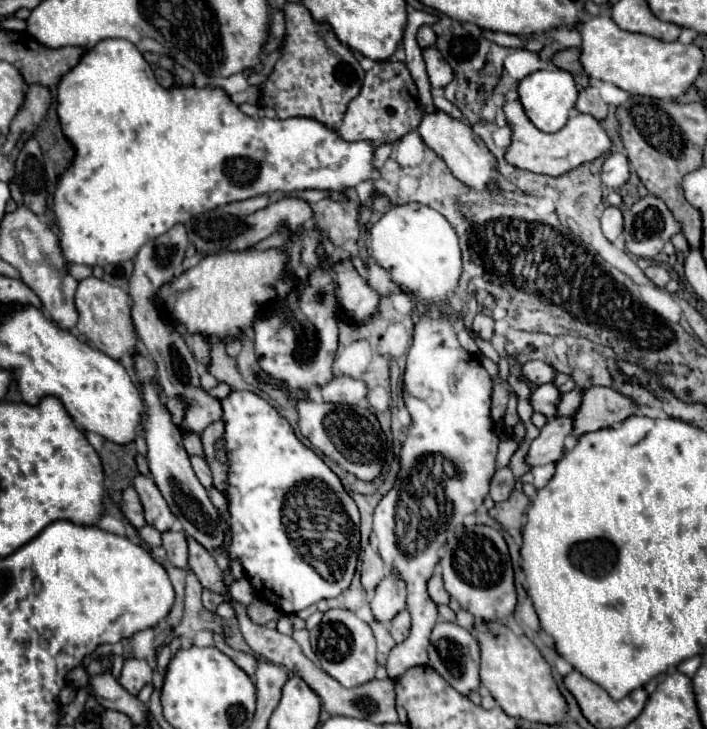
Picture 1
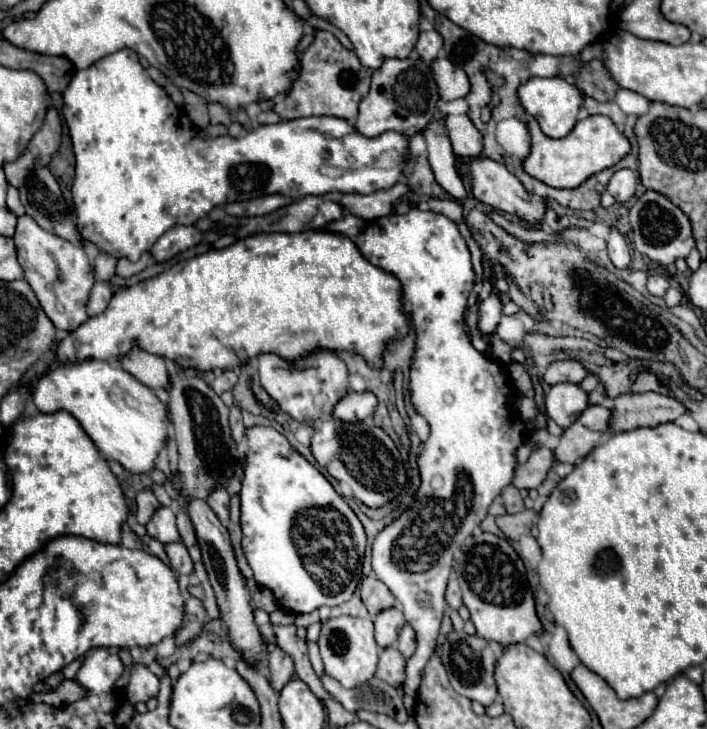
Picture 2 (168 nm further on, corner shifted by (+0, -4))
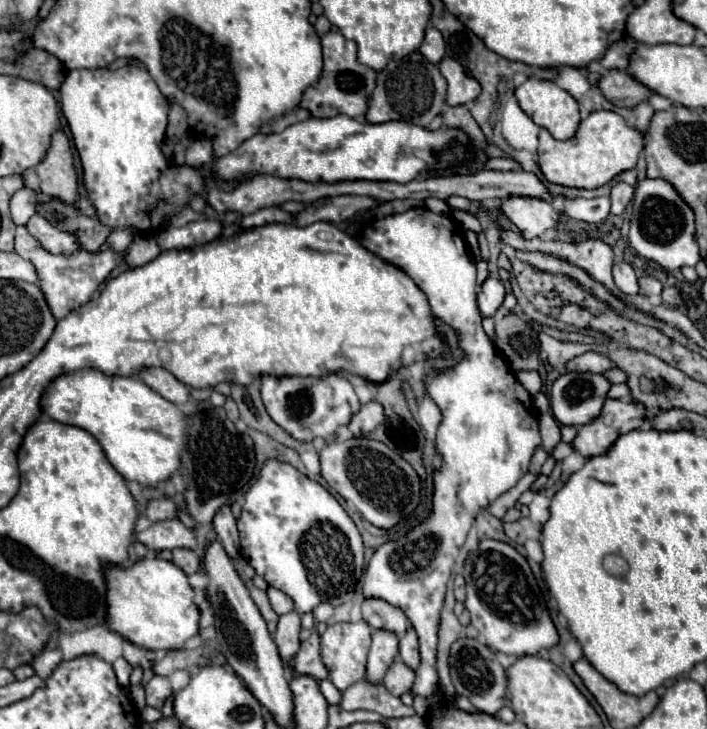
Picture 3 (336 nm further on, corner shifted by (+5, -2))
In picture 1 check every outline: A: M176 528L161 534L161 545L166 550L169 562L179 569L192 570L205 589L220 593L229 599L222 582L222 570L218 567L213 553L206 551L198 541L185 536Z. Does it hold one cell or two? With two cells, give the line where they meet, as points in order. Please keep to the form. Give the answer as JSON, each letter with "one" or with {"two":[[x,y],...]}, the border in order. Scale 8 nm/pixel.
{"A":{"two":[[188,537],[186,539],[188,568]]}}

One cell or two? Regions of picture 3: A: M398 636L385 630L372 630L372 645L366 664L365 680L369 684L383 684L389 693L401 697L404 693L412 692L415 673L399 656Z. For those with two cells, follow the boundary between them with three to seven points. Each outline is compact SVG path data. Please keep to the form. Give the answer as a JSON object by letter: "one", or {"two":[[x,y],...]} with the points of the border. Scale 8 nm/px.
{"A":{"two":[[398,658],[388,668],[383,677],[383,683]]}}

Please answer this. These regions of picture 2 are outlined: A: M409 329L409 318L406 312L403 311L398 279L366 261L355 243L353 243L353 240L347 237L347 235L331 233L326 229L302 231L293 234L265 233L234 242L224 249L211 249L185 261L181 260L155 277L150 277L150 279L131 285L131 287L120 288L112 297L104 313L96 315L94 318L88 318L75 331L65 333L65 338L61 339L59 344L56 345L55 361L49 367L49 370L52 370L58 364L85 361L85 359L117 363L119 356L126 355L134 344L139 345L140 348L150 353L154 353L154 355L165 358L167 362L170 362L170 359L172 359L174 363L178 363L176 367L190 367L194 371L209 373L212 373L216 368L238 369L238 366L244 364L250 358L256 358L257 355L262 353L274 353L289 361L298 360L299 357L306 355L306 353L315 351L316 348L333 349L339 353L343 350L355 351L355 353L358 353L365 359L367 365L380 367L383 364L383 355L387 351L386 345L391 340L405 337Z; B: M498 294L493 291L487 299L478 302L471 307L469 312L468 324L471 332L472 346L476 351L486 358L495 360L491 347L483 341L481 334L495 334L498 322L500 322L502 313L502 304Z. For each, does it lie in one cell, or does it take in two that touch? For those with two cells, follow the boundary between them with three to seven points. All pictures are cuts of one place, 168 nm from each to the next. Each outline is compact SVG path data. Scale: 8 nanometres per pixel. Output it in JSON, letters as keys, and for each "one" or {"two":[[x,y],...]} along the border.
{"A":"one","B":{"two":[[478,303],[476,308],[476,328],[481,333]]}}

